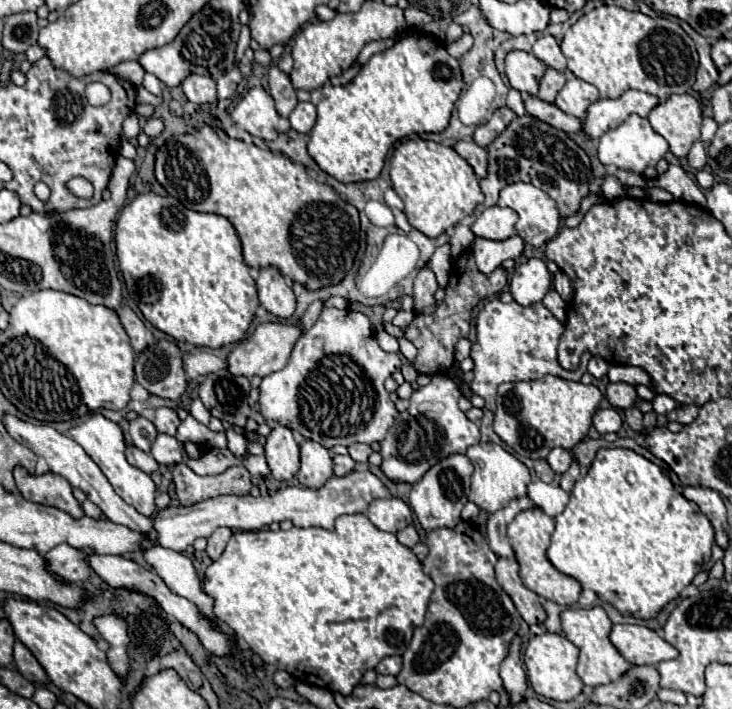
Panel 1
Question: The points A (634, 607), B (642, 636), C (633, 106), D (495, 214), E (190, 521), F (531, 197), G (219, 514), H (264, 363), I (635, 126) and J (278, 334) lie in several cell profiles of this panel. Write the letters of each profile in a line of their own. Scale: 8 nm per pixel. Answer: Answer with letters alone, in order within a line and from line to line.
A
B
C
D
E G
F
H J
I

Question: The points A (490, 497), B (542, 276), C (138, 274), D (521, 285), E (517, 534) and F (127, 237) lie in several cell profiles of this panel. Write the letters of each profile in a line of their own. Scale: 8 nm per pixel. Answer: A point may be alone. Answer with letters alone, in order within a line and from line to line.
A
B D
C F
E

